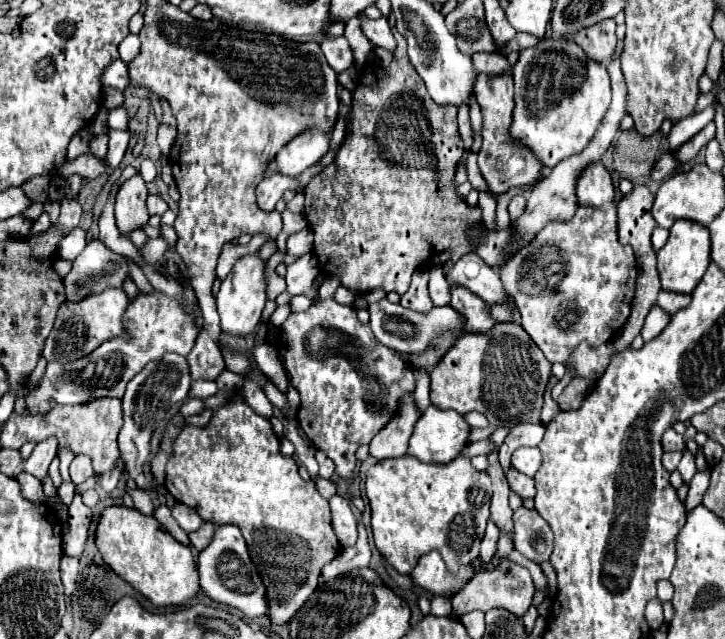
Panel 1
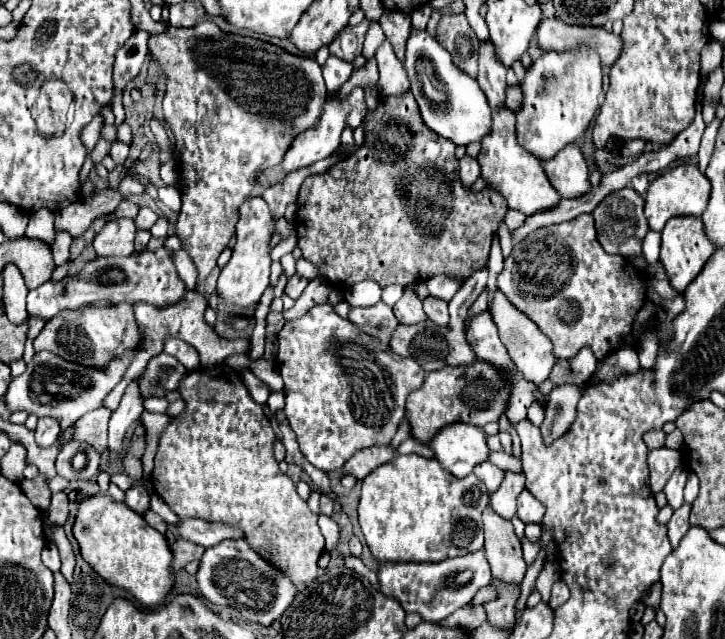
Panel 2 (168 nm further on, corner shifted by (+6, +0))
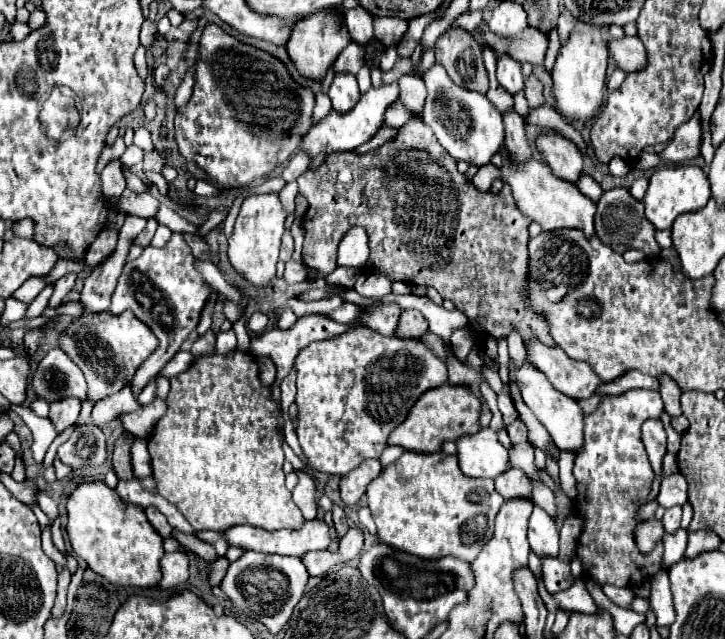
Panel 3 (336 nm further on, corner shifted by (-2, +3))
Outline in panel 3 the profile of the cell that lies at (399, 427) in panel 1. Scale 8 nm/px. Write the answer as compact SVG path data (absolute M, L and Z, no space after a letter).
M367 458L361 462L357 468L353 468L349 474L345 474L339 482L341 488L341 498L347 506L355 506L357 500L365 494L369 482L379 476L381 472L381 462L377 458Z

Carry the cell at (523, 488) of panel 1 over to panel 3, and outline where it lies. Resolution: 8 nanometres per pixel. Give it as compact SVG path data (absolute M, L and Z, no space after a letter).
M535 506L529 518L529 544L537 556L557 556L559 552L559 530L541 506Z

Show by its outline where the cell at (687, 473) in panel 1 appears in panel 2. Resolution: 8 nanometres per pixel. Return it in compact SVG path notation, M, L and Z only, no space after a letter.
M677 467L675 473L671 475L669 483L665 485L663 493L667 497L667 505L675 511L683 505L683 487L685 487L685 481L687 481L687 471L683 467Z

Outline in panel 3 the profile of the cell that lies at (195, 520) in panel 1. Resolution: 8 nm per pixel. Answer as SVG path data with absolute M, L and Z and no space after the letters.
M315 518L307 522L301 530L263 530L257 526L231 526L225 532L225 538L229 546L239 546L245 550L255 552L267 552L267 554L285 554L285 556L303 556L311 550L327 548L329 538L329 526Z

